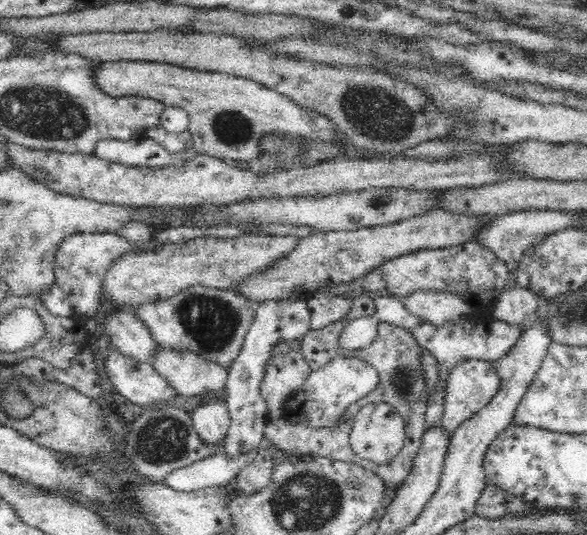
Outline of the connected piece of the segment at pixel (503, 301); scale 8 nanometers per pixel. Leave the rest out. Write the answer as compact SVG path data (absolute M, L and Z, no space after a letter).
M511 281L495 300L492 315L498 321L522 323L529 314L537 311L540 302L539 295L533 289Z

